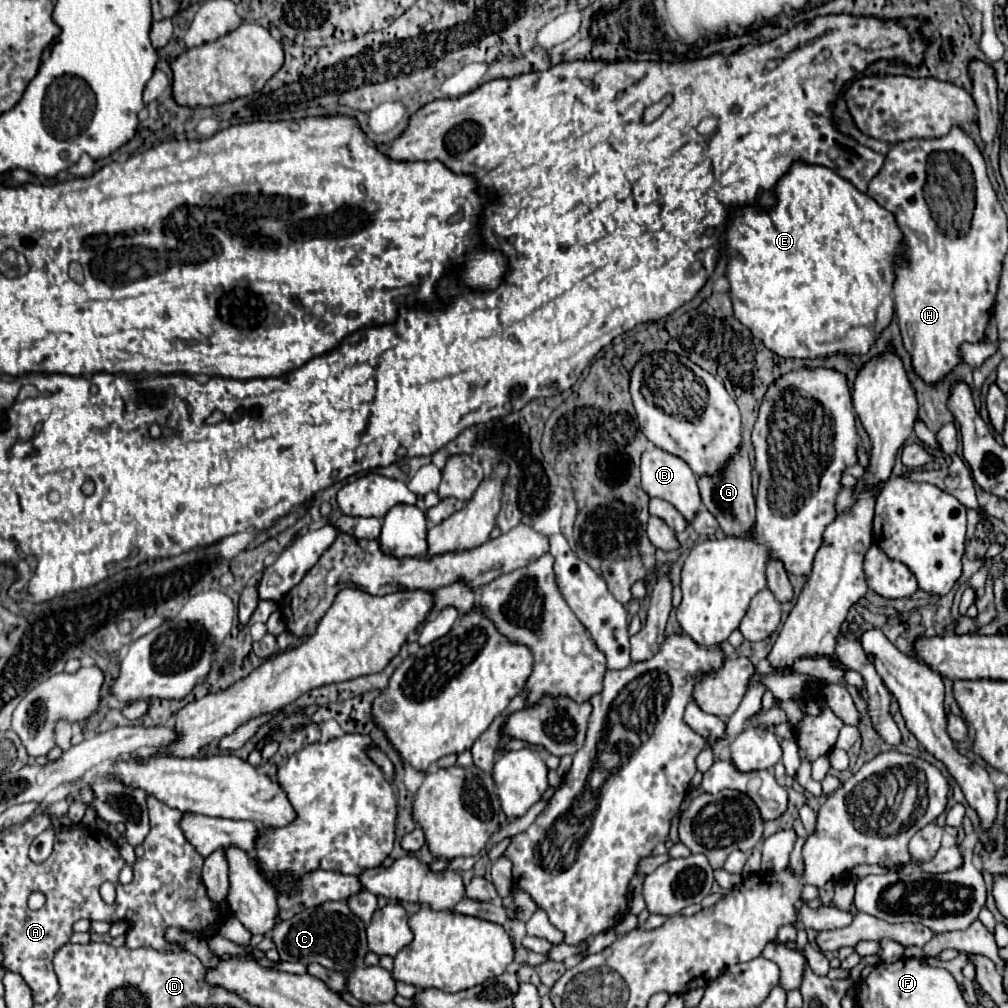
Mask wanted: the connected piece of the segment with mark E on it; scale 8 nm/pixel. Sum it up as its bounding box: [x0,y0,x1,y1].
[726,161,898,357]

